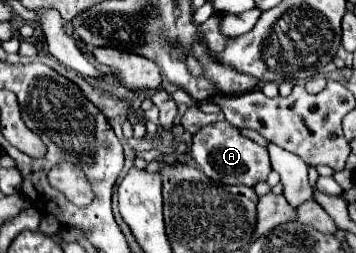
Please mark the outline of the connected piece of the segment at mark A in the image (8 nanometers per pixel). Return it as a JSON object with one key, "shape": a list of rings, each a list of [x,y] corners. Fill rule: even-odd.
{"shape":[[[225,120],[215,122],[215,124],[207,124],[193,136],[191,156],[197,162],[197,166],[203,170],[205,176],[209,176],[215,182],[223,182],[223,184],[255,186],[257,182],[267,180],[267,176],[271,172],[267,148],[255,144],[249,138],[243,138],[239,134],[239,130]]]}

